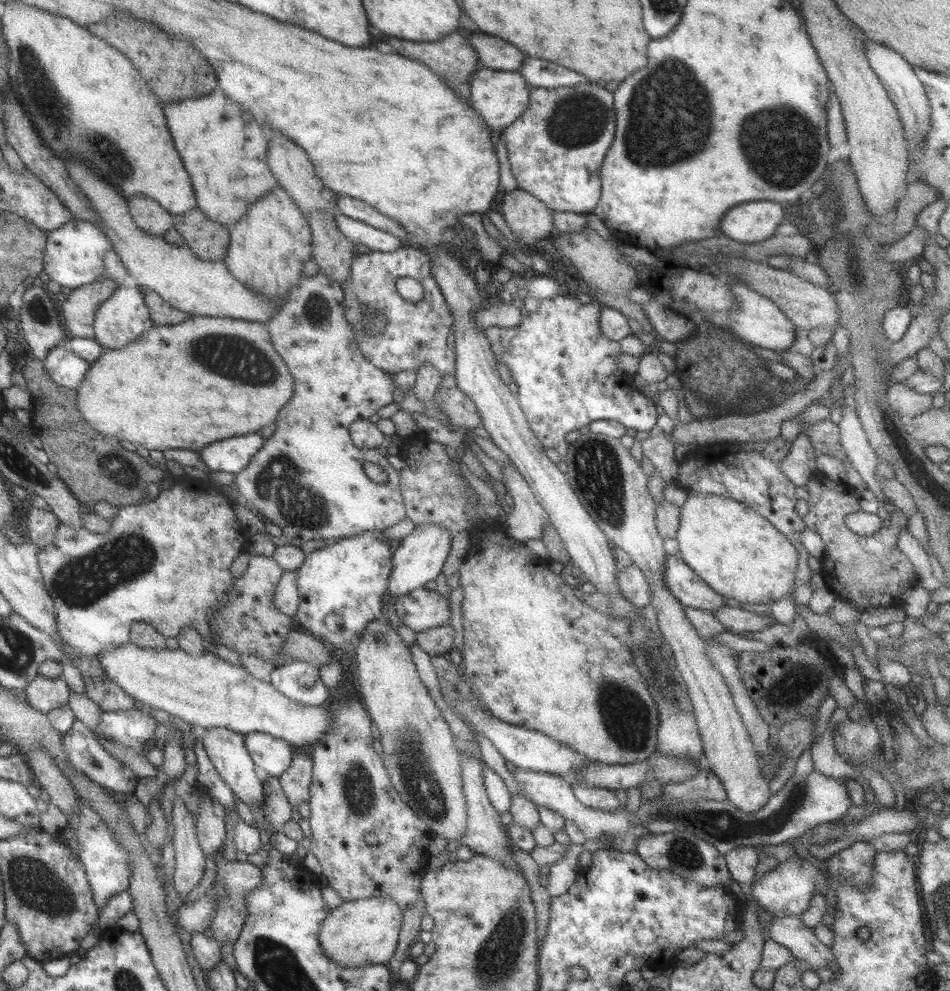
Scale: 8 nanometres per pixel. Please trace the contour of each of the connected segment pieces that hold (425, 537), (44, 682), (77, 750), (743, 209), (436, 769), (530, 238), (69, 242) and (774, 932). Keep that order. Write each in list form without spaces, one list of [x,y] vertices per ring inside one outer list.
[[[429,524],[428,526],[416,526],[394,550],[391,560],[392,570],[388,579],[387,590],[392,596],[405,595],[410,591],[426,586],[426,582],[436,580],[444,568],[444,562],[452,547],[453,537],[441,526]]]
[[[40,674],[25,689],[27,701],[44,714],[68,703],[70,691],[63,677],[48,679]]]
[[[76,720],[73,727],[63,734],[63,743],[70,762],[77,771],[85,774],[94,782],[108,787],[110,790],[116,792],[117,795],[121,796],[124,793],[134,792],[139,777],[132,772],[131,768],[124,766],[120,760],[108,754],[105,748],[98,742],[95,734],[91,730],[88,730],[83,722]]]
[[[756,200],[750,204],[734,206],[722,218],[721,231],[728,238],[746,245],[774,236],[782,220],[784,211],[780,202]]]
[[[373,620],[366,625],[356,651],[358,665],[356,680],[360,684],[360,692],[365,698],[364,704],[372,722],[378,728],[379,740],[383,746],[382,759],[386,763],[391,783],[395,791],[414,809],[414,812],[428,825],[432,834],[446,840],[459,840],[465,835],[468,826],[468,807],[462,778],[461,754],[459,740],[450,731],[436,703],[429,696],[428,689],[421,682],[412,661],[410,647],[397,633],[397,628],[387,625],[381,620]]]
[[[517,187],[502,200],[501,214],[516,241],[525,249],[550,233],[554,227],[553,212],[538,197]]]
[[[76,218],[69,220],[60,228],[48,231],[43,271],[60,286],[72,289],[99,280],[111,280],[117,282],[118,287],[125,286],[124,278],[128,276],[124,263],[102,228]]]
[[[801,917],[774,918],[770,933],[772,940],[786,946],[796,960],[804,961],[813,971],[835,966],[831,948],[818,940],[814,931],[804,925]]]

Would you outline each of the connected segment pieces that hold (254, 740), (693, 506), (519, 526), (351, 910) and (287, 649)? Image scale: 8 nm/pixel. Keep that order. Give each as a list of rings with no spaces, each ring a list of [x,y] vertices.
[[[253,732],[245,735],[244,742],[256,766],[263,768],[269,776],[279,777],[292,764],[295,747],[285,740]]]
[[[692,492],[680,511],[679,556],[710,588],[741,603],[772,604],[794,589],[796,547],[758,512],[733,498]]]
[[[502,467],[502,476],[507,493],[514,500],[513,511],[507,516],[504,525],[508,536],[522,543],[542,539],[546,525],[550,523],[548,513],[526,480],[514,468]]]
[[[370,897],[343,902],[338,908],[332,909],[317,936],[326,957],[340,967],[387,965],[398,948],[402,922],[404,913],[396,905],[396,900],[390,897]]]
[[[291,631],[286,637],[282,652],[274,664],[286,664],[294,660],[306,661],[319,669],[332,660],[334,647],[313,634]]]

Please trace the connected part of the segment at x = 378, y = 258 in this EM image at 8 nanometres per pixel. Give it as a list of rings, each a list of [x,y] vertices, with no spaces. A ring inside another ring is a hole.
[[[406,244],[392,252],[371,250],[367,254],[356,254],[352,261],[351,278],[345,284],[342,284],[342,288],[346,296],[345,317],[353,328],[362,354],[374,366],[390,374],[406,369],[417,372],[424,363],[430,363],[437,368],[437,371],[441,372],[442,376],[448,373],[455,374],[456,353],[448,347],[448,334],[450,334],[453,318],[441,288],[431,274],[430,257],[422,248]],[[403,276],[415,278],[420,284],[423,284],[424,296],[420,302],[410,302],[402,298],[402,295],[397,291],[397,280]],[[362,306],[372,308],[372,311],[378,309],[387,316],[387,327],[383,329],[382,333],[369,334],[365,331],[365,319],[361,318]]]

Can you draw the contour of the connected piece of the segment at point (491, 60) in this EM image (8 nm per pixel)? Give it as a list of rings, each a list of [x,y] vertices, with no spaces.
[[[486,33],[472,34],[467,40],[480,64],[499,71],[518,71],[523,60],[528,58],[518,48],[508,44],[503,38]]]

